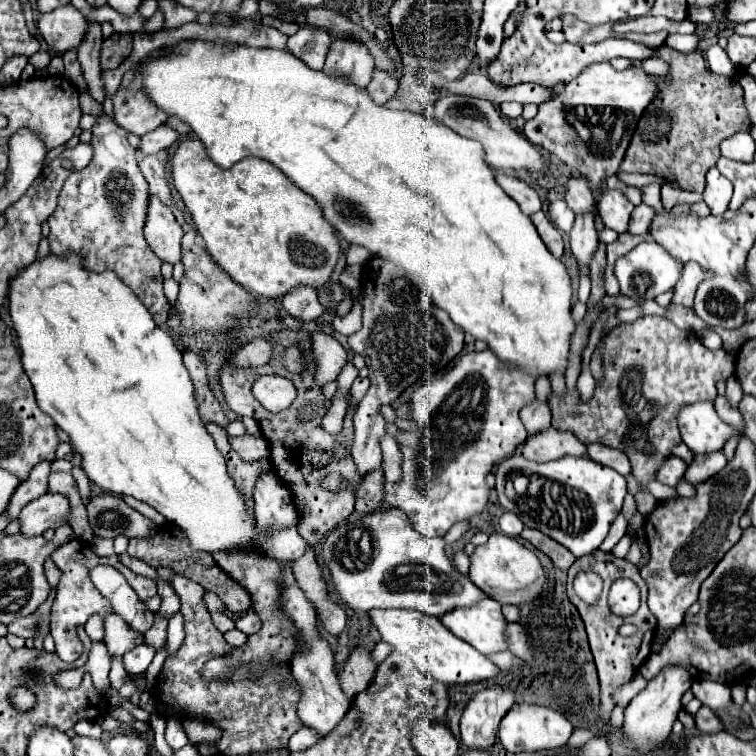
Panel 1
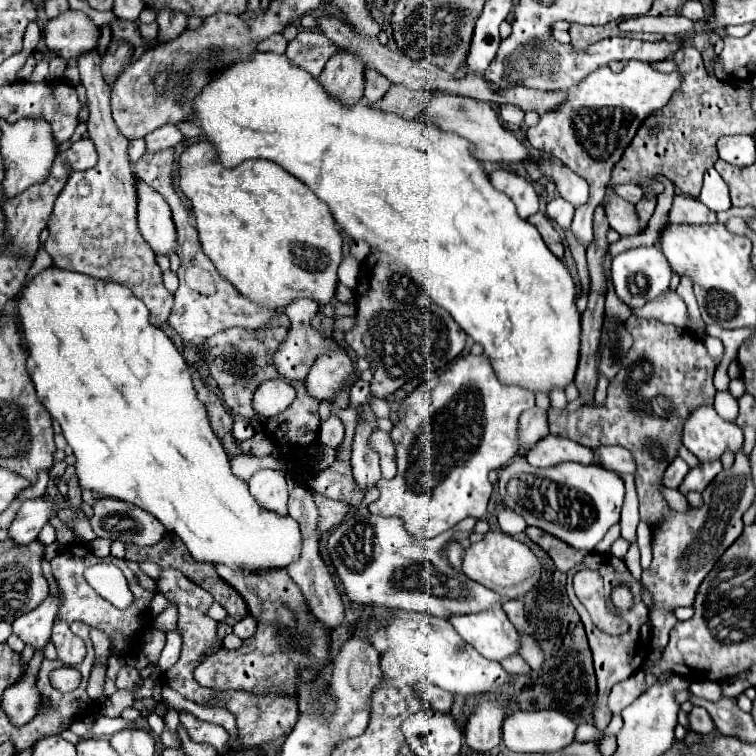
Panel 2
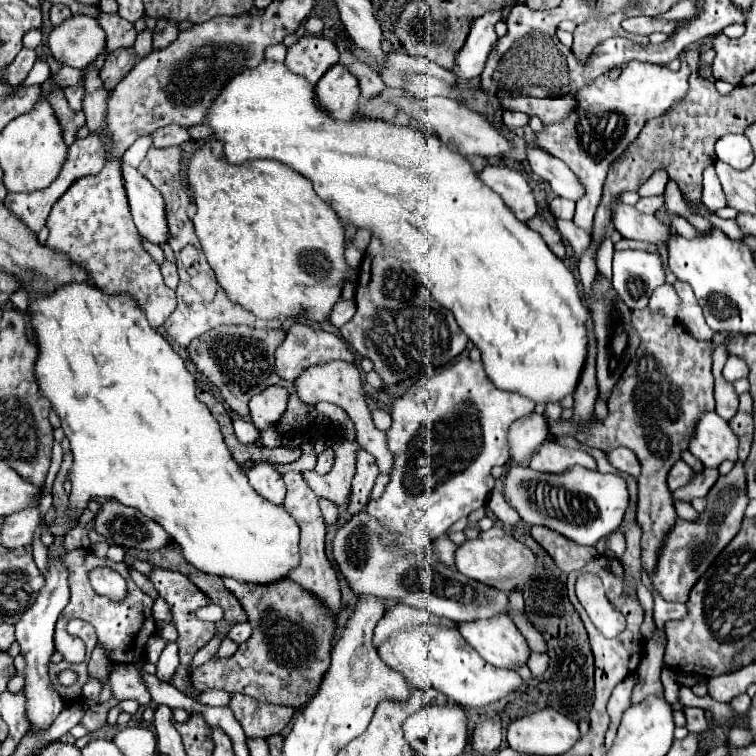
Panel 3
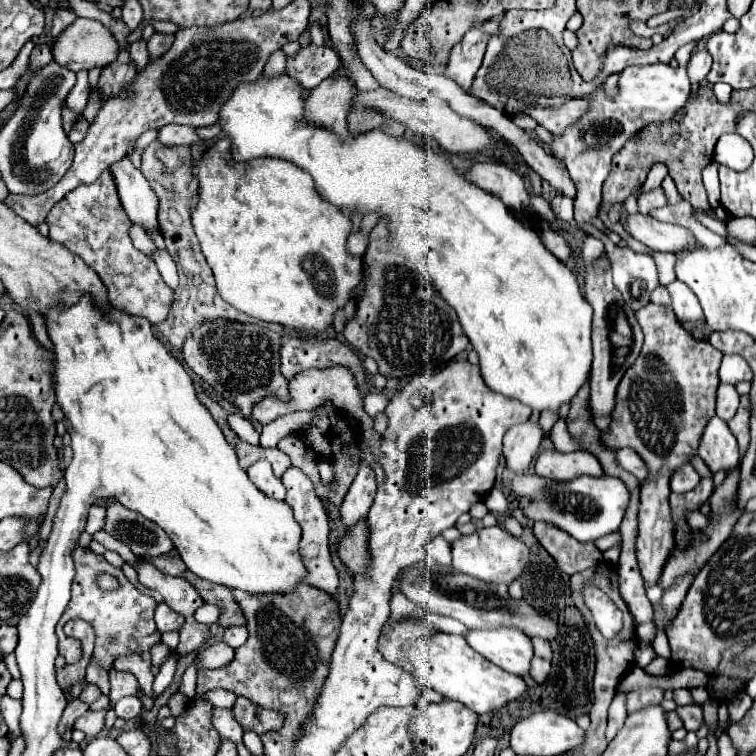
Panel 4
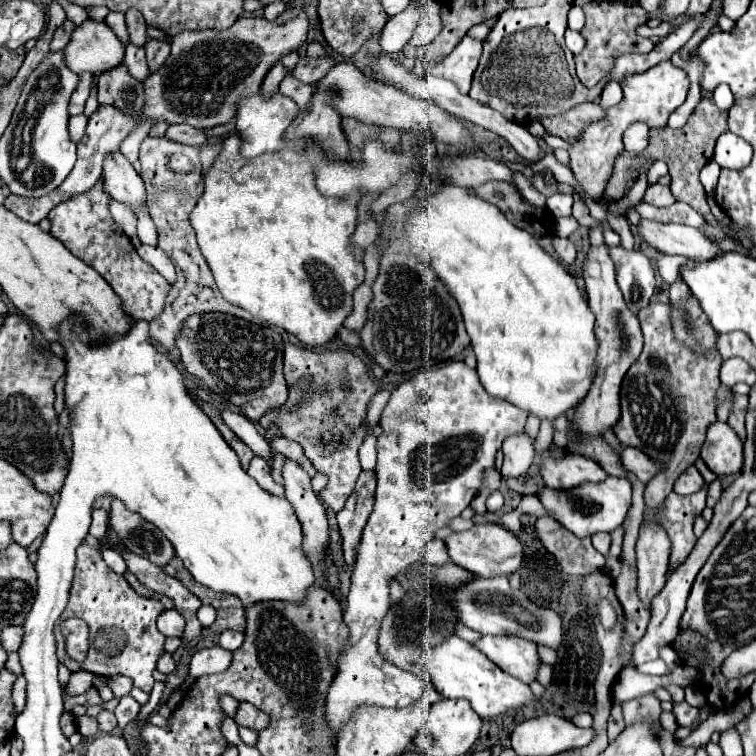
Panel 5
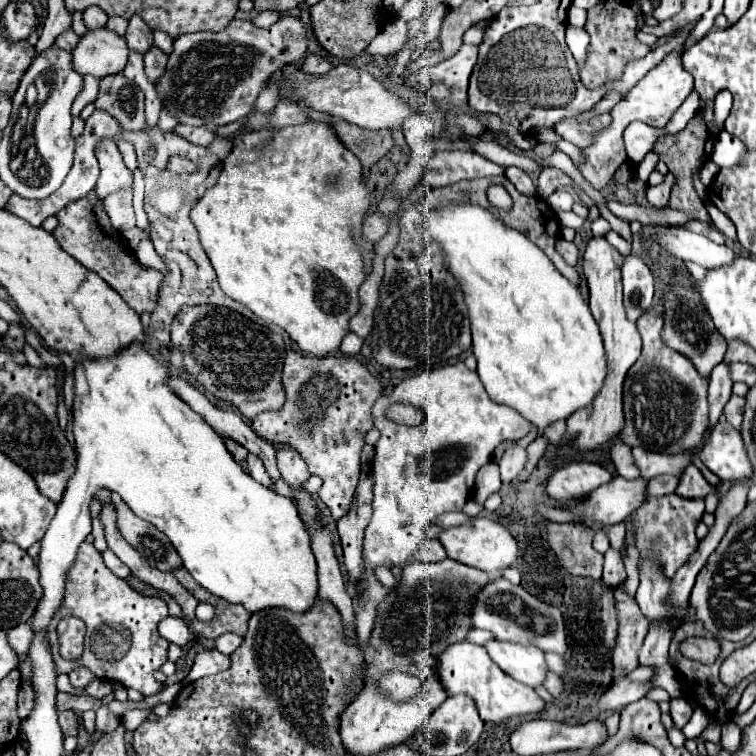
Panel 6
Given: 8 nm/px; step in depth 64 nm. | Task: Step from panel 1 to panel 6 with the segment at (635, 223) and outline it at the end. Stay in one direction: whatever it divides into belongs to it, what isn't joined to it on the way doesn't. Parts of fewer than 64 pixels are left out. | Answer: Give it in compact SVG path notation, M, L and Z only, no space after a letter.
M668 172L664 176L664 182L658 184L658 186L652 186L648 188L646 196L648 196L648 202L656 208L664 208L668 204L668 198L670 198L670 192L672 192L672 186L676 184L676 176L672 172Z

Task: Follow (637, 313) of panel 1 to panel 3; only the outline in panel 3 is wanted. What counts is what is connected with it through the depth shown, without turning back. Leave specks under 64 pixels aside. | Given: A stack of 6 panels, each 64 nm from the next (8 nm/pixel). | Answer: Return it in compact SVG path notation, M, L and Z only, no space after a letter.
M664 284L662 288L656 288L654 294L652 294L652 298L650 298L648 308L652 312L662 312L664 316L676 318L676 312L678 312L678 296L676 296L674 288L670 284Z

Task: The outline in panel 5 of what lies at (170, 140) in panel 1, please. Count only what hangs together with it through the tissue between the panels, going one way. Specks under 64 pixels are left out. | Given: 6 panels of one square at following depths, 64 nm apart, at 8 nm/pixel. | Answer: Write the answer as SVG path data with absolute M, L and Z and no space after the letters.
M172 124L172 126L168 128L166 136L168 136L170 140L182 142L182 144L190 144L190 146L202 146L202 144L206 142L204 130L198 130L198 128L186 126L186 124Z

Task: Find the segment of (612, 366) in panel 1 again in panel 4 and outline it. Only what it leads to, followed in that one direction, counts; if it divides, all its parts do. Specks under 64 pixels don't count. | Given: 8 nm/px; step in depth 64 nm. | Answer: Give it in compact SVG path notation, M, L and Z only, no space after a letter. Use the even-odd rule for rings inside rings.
M648 304L636 312L644 332L644 346L638 360L626 370L618 392L616 408L608 432L602 440L610 448L632 448L648 464L648 478L640 490L638 512L638 566L644 588L658 584L662 568L674 550L672 518L670 518L670 478L676 468L688 464L696 456L706 422L714 416L718 368L722 352L712 344L694 340L678 324L670 306ZM678 410L678 412L676 412Z

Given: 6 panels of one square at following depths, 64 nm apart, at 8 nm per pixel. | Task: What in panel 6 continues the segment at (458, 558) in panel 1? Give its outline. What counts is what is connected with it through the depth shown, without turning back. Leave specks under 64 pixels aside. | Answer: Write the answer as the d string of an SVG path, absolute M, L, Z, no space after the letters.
M428 538L414 554L416 554L416 560L422 560L422 562L440 562L446 558L446 550L436 538Z

